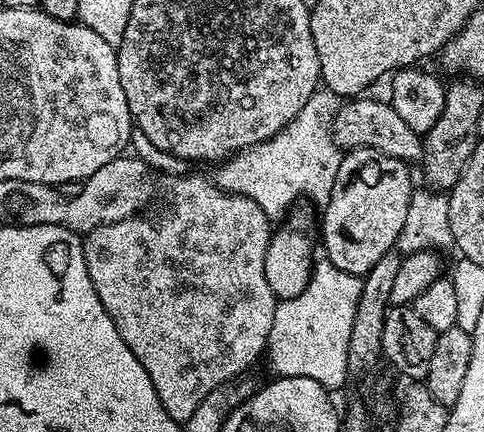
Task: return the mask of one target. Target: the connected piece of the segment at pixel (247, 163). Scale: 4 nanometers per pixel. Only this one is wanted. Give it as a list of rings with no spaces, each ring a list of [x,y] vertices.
[[[318,89],[302,105],[296,119],[288,122],[282,130],[274,137],[262,141],[253,147],[247,147],[237,151],[235,155],[229,155],[223,163],[215,168],[215,182],[224,191],[231,192],[232,195],[245,195],[262,208],[262,213],[273,221],[280,221],[293,210],[294,204],[305,195],[308,199],[313,199],[317,205],[327,203],[330,193],[334,189],[334,177],[338,177],[338,165],[342,158],[341,148],[337,147],[332,139],[332,118],[342,106],[341,96],[336,95],[327,89]]]

